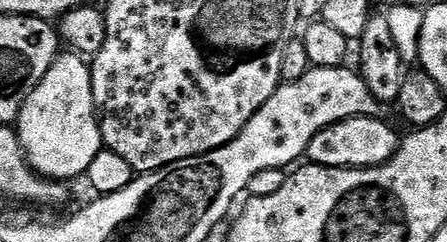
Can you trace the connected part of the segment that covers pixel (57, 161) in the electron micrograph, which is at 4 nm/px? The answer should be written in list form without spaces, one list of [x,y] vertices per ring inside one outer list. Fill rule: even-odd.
[[[62,53],[40,85],[27,97],[16,124],[18,140],[30,168],[43,179],[71,181],[85,176],[98,152],[103,150],[102,129],[96,114],[90,80],[90,63],[77,53]]]

